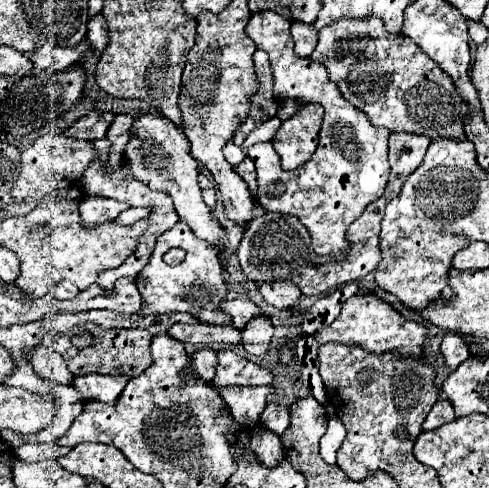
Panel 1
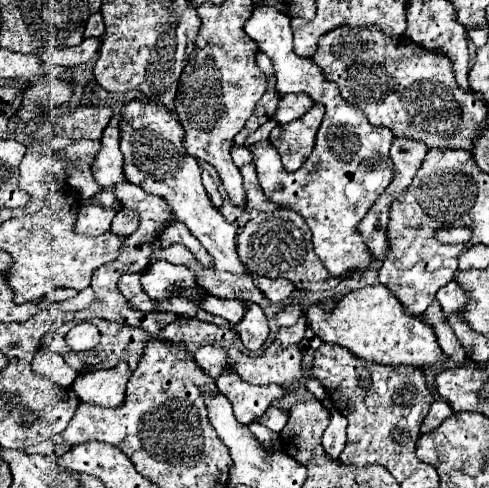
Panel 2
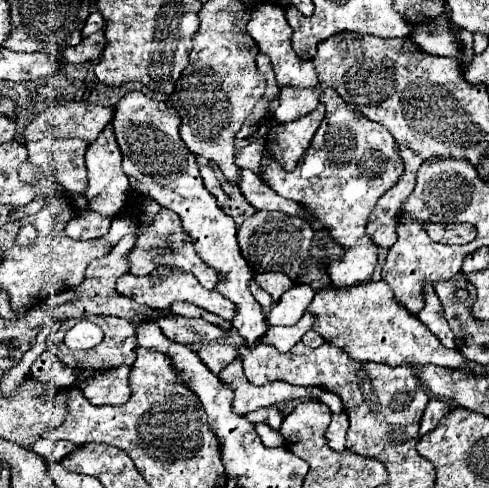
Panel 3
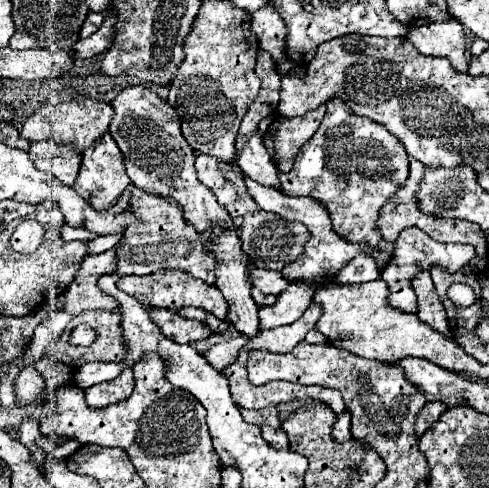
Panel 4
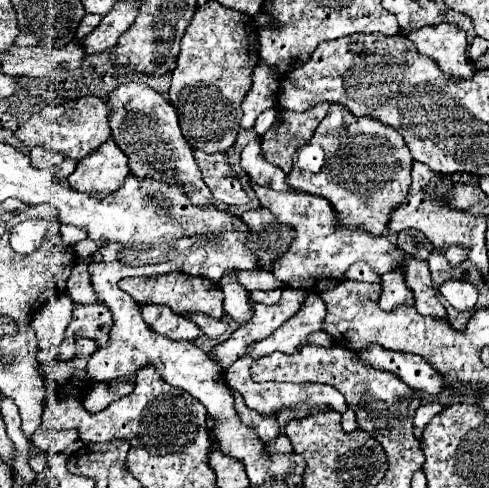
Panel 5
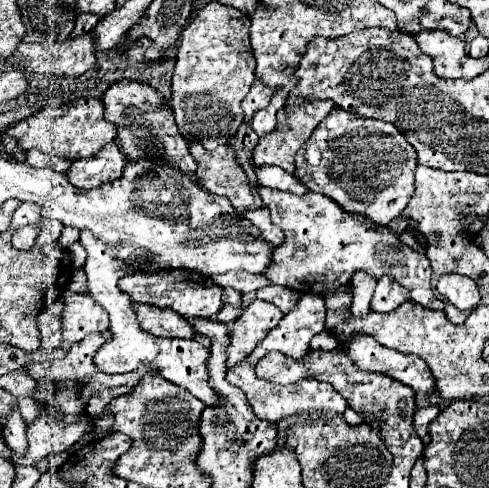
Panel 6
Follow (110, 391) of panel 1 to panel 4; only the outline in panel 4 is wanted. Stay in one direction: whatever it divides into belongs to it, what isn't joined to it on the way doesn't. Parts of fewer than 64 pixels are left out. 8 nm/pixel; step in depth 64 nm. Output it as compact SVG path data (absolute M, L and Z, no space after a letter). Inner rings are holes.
M124 368L124 372L120 372L120 376L116 376L114 380L94 384L86 388L84 392L86 392L86 402L90 408L104 408L108 404L126 400L132 394L132 390L134 390L132 370Z

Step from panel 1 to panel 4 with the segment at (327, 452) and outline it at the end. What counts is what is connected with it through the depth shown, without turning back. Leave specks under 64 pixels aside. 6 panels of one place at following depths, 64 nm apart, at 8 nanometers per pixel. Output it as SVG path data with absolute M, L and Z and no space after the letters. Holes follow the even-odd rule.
M342 412L336 416L336 424L332 428L332 438L344 442L350 438L350 412Z

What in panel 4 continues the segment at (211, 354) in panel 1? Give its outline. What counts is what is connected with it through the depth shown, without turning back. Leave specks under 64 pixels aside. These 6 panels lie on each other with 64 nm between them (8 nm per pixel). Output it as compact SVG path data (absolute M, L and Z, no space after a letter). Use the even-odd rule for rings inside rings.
M238 336L228 342L220 342L220 344L210 346L208 350L202 352L202 356L208 360L208 364L212 368L222 372L228 364L232 364L232 360L236 360L236 356L244 344L246 344L246 336Z

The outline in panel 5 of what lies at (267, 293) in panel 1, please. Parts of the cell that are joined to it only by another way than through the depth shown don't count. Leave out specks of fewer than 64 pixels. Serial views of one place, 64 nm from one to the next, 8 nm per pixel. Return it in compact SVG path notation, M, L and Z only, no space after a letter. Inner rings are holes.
M254 268L252 272L238 272L238 280L246 286L246 290L276 290L284 288L280 286L280 280L276 280L268 270Z

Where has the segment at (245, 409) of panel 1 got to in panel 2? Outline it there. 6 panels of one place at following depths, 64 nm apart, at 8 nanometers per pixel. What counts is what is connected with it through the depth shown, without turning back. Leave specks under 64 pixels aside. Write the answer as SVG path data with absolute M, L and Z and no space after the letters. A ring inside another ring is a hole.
M224 372L216 380L216 386L220 392L224 392L224 396L228 396L230 404L234 406L234 416L240 420L240 424L256 422L256 418L262 416L274 400L284 396L284 388L278 384L252 386L234 372Z

